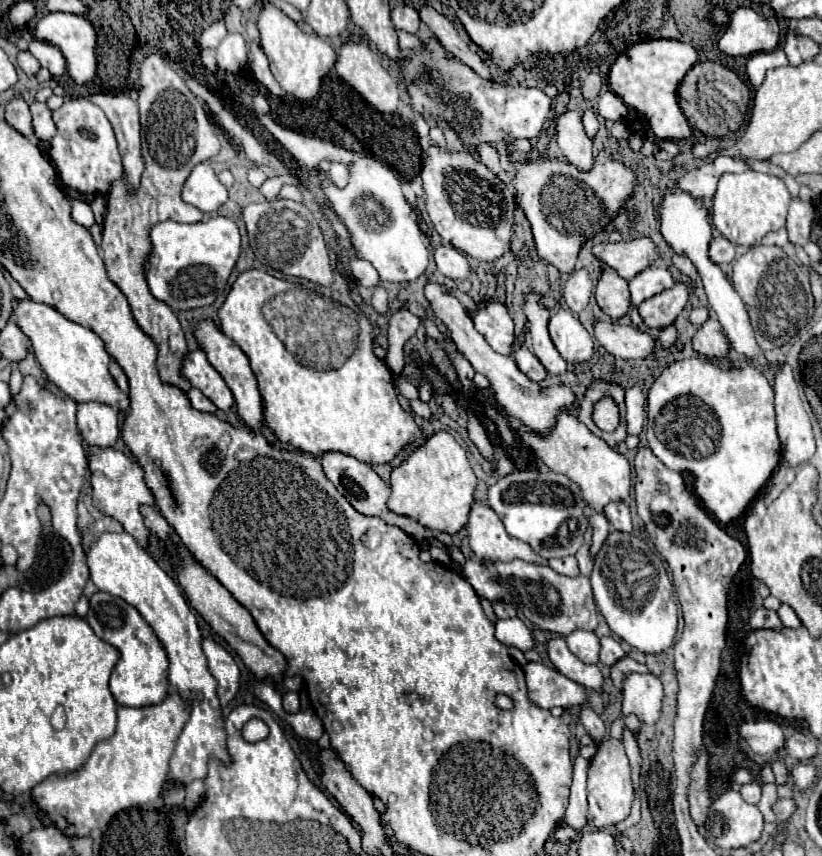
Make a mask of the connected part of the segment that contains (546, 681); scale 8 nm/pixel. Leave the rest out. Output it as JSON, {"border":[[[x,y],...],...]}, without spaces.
{"border":[[[528,662],[524,666],[528,698],[538,708],[550,710],[554,706],[580,706],[586,702],[586,690],[562,676],[556,668],[542,662]]]}

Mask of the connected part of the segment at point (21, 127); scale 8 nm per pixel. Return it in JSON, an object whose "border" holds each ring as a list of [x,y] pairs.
{"border":[[[12,98],[6,104],[6,122],[18,130],[22,136],[30,138],[34,136],[34,128],[32,128],[32,118],[30,118],[30,108],[24,102],[24,98]]]}

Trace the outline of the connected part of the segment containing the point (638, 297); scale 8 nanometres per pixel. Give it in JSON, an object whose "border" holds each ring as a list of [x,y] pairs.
{"border":[[[646,268],[634,280],[630,280],[630,294],[632,304],[640,304],[668,288],[674,288],[676,280],[666,268]]]}

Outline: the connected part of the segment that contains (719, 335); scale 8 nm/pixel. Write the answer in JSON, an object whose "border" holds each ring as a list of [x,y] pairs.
{"border":[[[708,318],[698,328],[692,344],[694,344],[694,350],[702,356],[720,356],[722,358],[728,354],[728,340],[716,318]]]}

